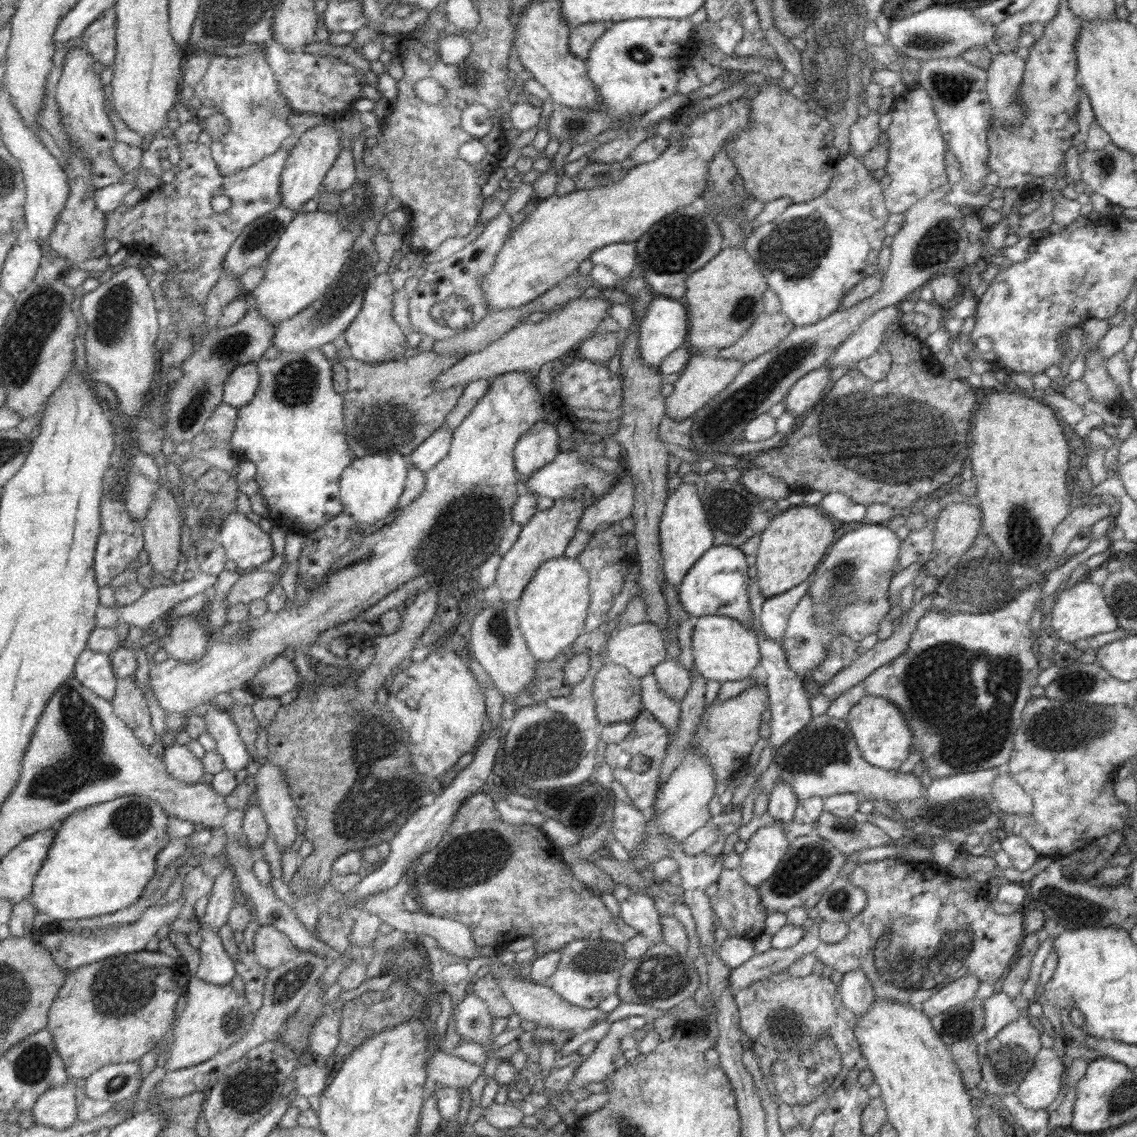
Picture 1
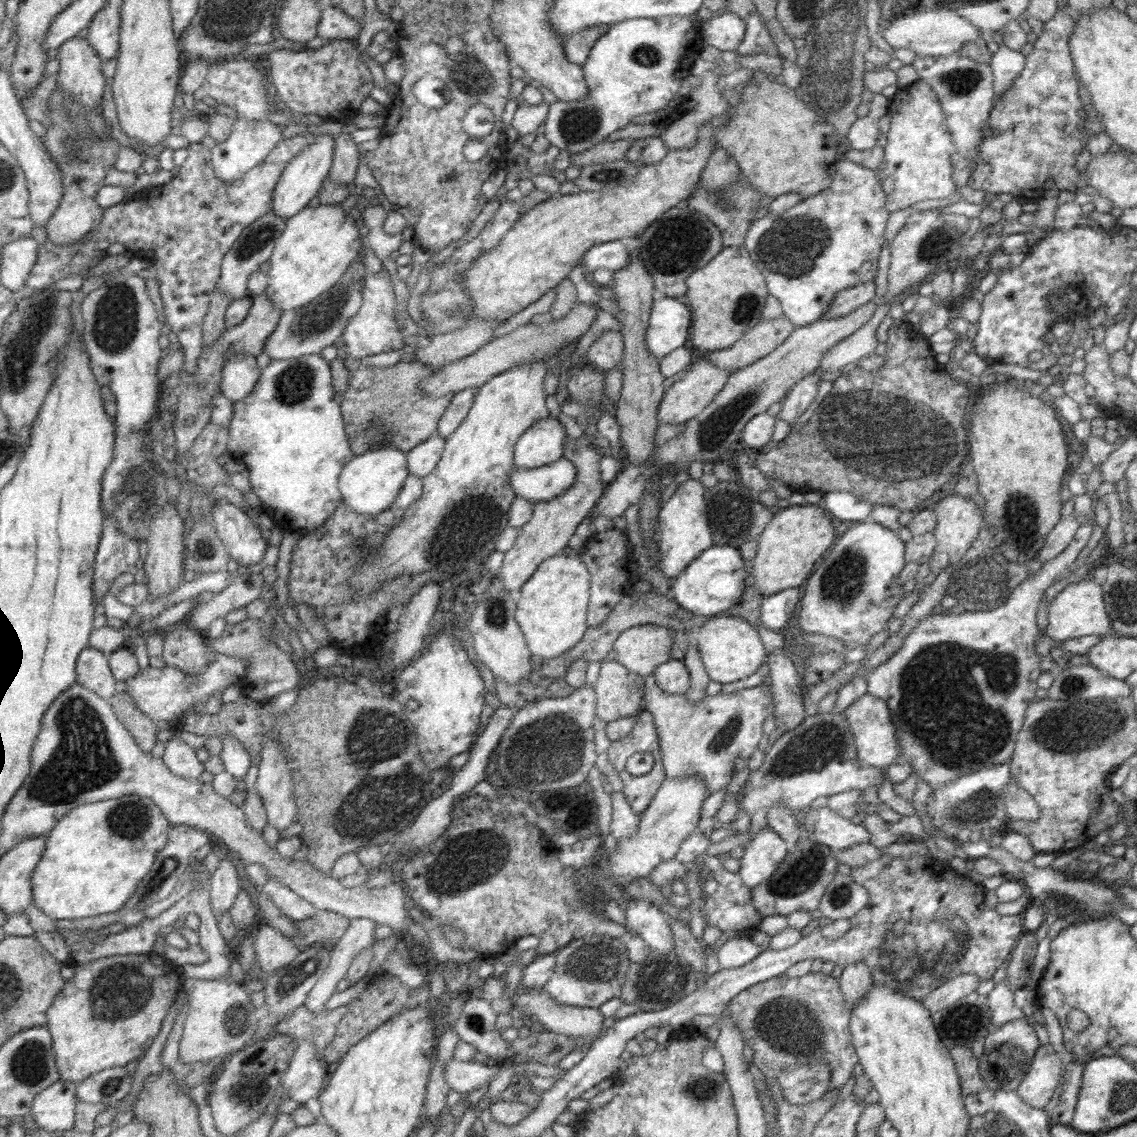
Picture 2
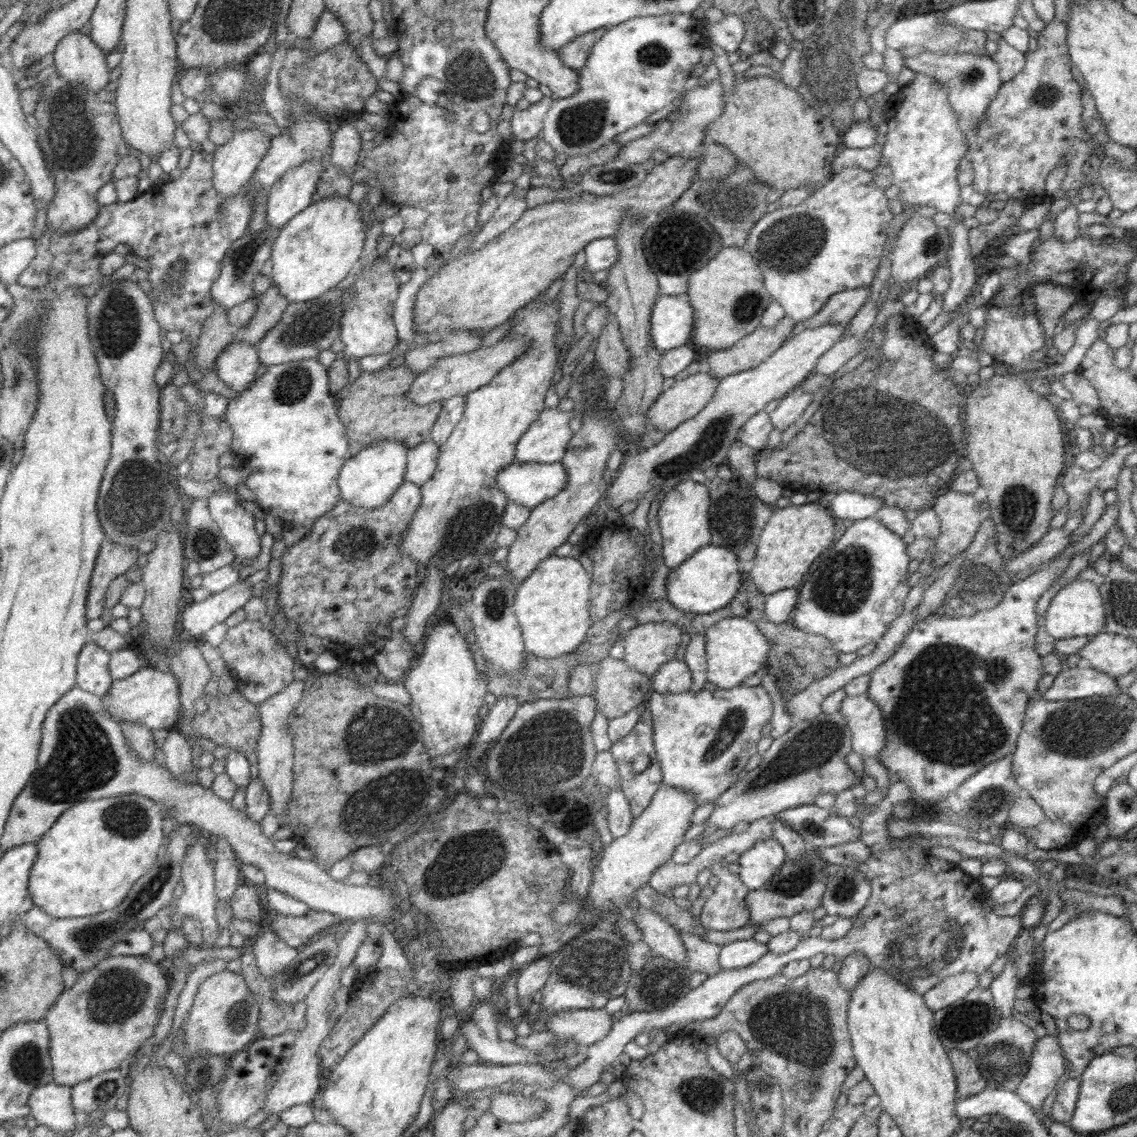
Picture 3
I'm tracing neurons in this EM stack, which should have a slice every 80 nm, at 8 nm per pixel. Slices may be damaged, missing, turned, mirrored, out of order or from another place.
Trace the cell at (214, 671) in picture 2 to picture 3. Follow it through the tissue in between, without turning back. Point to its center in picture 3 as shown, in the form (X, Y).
(149, 697)

